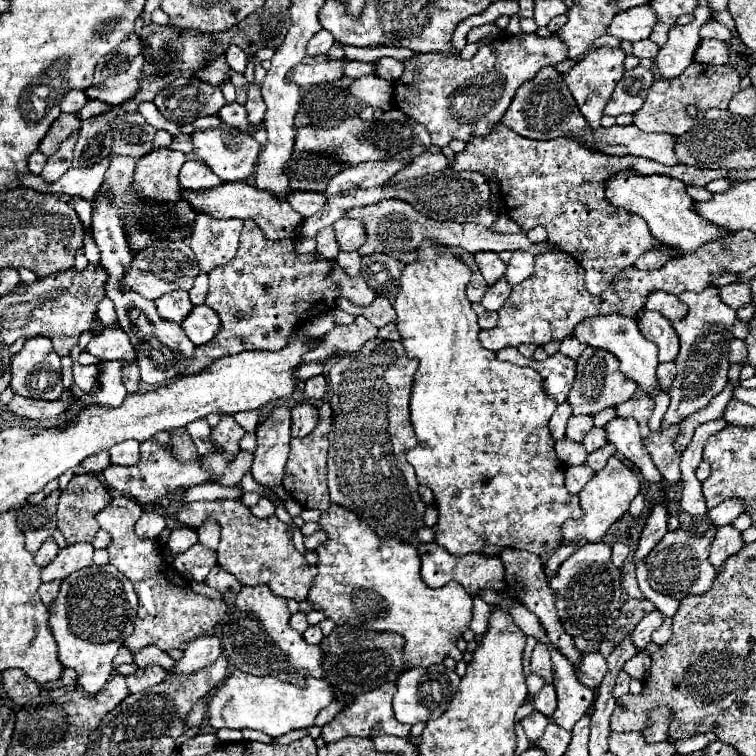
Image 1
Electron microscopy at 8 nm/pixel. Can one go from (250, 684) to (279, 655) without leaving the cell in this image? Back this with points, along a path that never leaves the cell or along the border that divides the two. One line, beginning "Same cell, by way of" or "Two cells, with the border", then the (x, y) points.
Two cells, with the border (232, 669), (239, 669), (244, 673), (251, 673), (257, 676), (274, 676), (276, 679), (280, 679), (280, 681), (303, 688), (307, 678), (325, 679)

